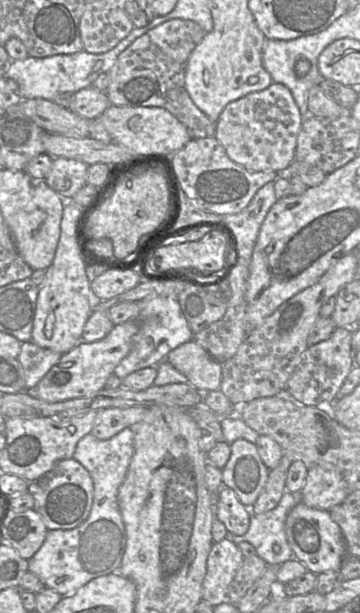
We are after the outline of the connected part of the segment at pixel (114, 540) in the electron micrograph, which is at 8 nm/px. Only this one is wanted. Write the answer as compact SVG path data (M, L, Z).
M127 427L107 440L96 438L89 433L81 438L73 458L90 473L94 483L93 505L88 518L79 526L69 530L48 530L40 549L28 560L28 571L37 575L47 588L58 592L62 597L76 592L92 579L118 572L126 550L127 534L118 503L118 492L126 478L134 454L134 431Z

